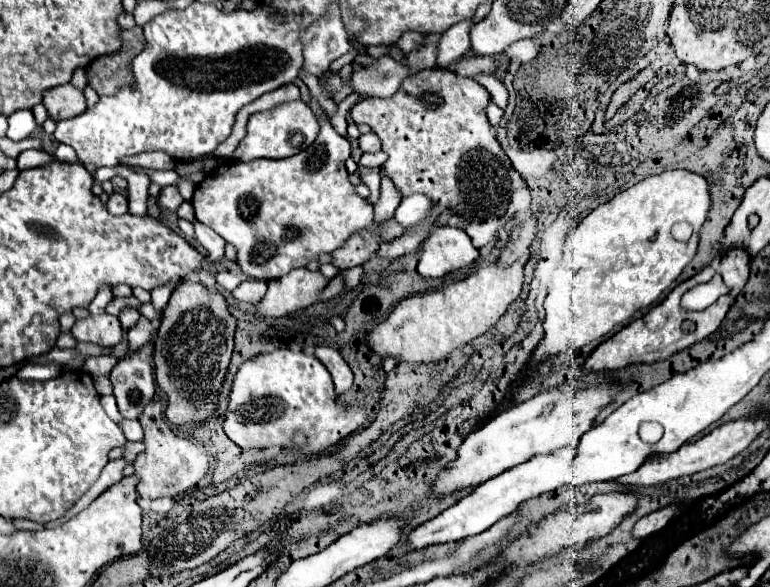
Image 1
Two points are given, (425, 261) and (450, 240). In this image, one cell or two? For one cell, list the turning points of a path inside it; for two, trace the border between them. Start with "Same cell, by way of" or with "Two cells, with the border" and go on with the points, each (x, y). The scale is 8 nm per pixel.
Same cell, by way of (439, 236)

